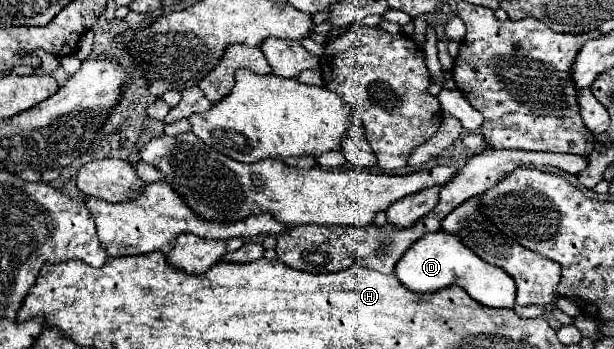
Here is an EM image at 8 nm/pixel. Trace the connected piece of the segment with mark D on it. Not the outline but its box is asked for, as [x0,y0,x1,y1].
[395,230,515,308]

